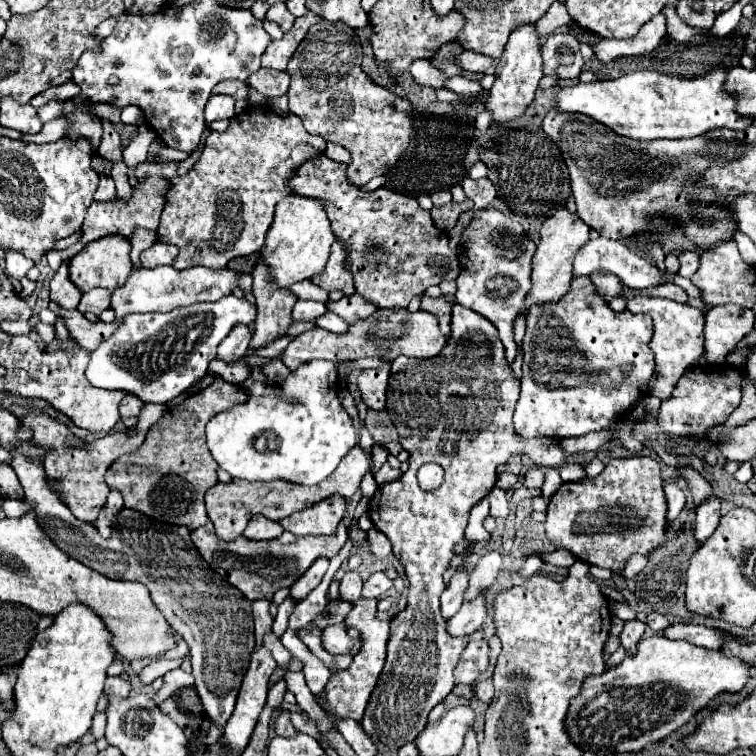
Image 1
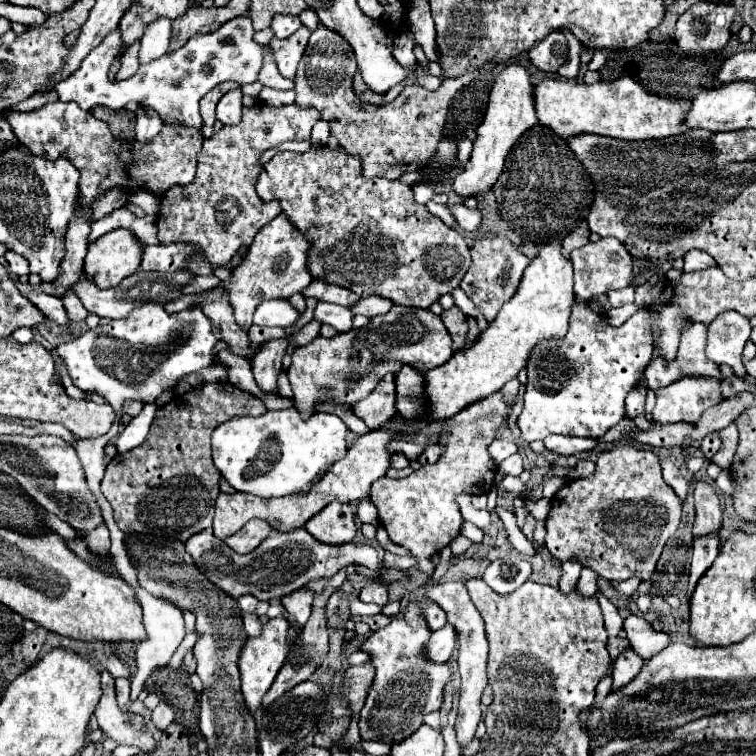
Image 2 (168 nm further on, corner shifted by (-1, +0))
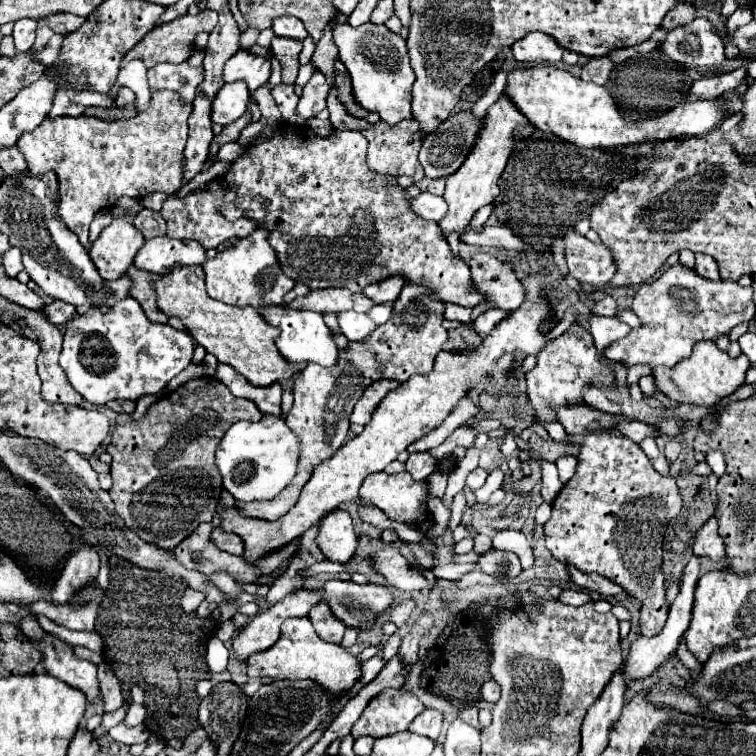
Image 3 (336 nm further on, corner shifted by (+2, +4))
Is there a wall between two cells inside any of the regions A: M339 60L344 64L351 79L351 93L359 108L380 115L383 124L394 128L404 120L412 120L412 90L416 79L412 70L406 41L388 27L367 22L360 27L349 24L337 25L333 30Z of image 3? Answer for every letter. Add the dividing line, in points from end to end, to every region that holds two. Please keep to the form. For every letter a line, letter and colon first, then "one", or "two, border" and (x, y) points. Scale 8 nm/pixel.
A: one

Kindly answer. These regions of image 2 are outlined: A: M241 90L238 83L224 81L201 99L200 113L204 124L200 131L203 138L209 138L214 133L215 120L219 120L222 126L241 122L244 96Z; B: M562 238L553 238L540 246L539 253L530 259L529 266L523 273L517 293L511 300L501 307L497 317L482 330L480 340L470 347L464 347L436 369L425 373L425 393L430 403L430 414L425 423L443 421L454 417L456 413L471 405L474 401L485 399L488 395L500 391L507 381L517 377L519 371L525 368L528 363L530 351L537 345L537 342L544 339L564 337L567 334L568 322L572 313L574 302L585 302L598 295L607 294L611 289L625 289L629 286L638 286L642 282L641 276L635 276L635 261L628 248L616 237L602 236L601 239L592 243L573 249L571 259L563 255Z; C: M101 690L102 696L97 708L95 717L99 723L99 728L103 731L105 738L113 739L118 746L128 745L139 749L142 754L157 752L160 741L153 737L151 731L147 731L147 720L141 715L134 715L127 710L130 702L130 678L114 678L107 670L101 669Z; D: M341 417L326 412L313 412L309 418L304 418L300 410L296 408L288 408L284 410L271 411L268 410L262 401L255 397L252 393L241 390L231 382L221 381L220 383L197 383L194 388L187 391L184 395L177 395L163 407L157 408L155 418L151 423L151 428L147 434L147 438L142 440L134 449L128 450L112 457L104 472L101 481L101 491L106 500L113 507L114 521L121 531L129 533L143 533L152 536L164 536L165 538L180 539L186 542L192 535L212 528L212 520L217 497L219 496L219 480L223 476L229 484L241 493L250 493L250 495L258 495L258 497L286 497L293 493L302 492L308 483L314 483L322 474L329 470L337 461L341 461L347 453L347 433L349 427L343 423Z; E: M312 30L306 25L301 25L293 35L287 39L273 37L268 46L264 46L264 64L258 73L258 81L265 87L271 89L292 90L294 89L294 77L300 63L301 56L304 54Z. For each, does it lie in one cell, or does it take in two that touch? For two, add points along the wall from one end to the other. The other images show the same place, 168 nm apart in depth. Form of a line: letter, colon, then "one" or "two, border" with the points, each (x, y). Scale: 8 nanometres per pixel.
A: two, border (239, 88), (228, 91), (216, 103), (214, 112), (216, 119)
B: two, border (570, 259), (573, 268), (575, 300)
C: two, border (116, 678), (114, 680), (115, 700), (126, 709)
D: two, border (267, 411), (254, 416), (230, 417), (209, 434), (211, 457), (221, 476)
E: two, border (268, 46), (267, 49), (278, 71), (283, 76), (293, 80)

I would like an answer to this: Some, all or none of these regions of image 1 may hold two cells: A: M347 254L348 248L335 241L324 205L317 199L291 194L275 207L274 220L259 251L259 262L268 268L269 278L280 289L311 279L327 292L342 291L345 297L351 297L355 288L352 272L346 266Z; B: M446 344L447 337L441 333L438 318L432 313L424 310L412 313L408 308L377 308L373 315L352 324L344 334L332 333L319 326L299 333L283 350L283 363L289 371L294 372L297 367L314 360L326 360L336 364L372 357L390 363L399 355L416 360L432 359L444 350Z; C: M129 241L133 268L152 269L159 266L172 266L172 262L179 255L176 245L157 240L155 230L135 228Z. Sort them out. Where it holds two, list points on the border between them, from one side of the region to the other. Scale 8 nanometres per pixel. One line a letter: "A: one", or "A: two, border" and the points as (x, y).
A: two, border (335, 241), (330, 247), (324, 268), (311, 279)
B: one
C: two, border (157, 240), (138, 256), (139, 263), (142, 266)

